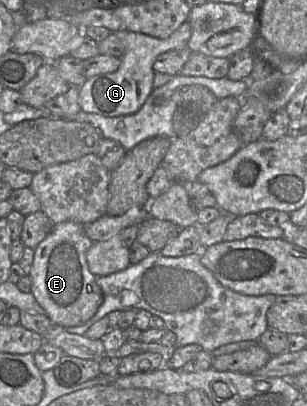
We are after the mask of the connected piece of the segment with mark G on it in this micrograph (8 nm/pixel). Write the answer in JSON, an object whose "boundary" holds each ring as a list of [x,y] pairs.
{"boundary":[[[189,21],[183,22],[168,38],[155,38],[127,29],[114,32],[124,45],[124,55],[118,70],[93,76],[79,87],[79,106],[82,111],[103,116],[114,117],[133,114],[145,103],[153,88],[153,62],[156,57],[169,50],[187,47],[191,36]]]}

